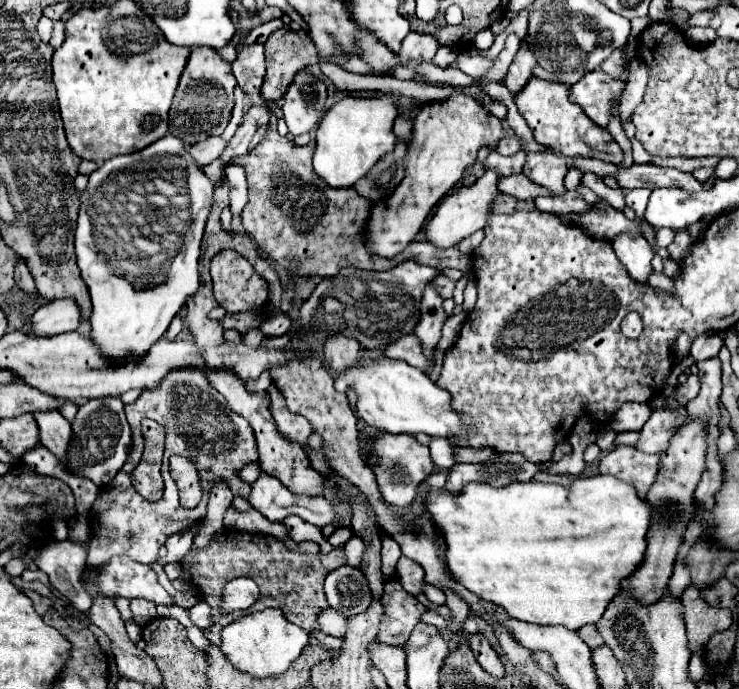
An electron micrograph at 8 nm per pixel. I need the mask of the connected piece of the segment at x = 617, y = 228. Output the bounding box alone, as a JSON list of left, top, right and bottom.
[579,200,641,240]

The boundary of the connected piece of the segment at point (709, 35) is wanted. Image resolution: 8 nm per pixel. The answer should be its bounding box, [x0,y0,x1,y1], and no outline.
[685,28,717,44]

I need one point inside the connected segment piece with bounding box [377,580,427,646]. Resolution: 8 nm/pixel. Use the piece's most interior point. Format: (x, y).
(402, 612)

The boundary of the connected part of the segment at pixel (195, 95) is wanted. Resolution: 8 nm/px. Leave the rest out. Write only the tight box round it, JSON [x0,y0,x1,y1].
[169,48,235,146]

